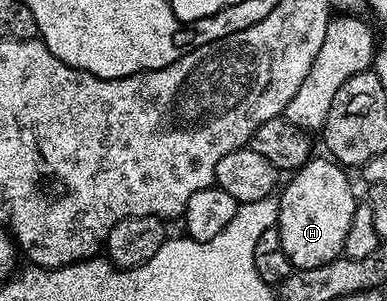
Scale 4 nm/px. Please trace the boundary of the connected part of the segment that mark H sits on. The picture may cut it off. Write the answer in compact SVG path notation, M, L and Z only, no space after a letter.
M310 158L306 164L296 169L285 189L279 192L277 206L277 223L275 225L279 238L283 242L283 250L287 258L292 262L294 269L314 268L330 264L344 253L347 242L347 230L351 230L351 222L355 218L355 210L359 203L359 197L353 193L353 184L349 181L350 173L342 165L332 158L317 160Z

